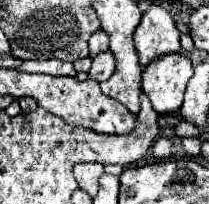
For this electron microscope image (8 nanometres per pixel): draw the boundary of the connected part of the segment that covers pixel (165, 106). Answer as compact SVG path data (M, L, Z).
M167 54L163 60L153 62L143 74L143 90L153 110L159 114L175 114L181 108L185 86L191 76L191 62L181 54Z

